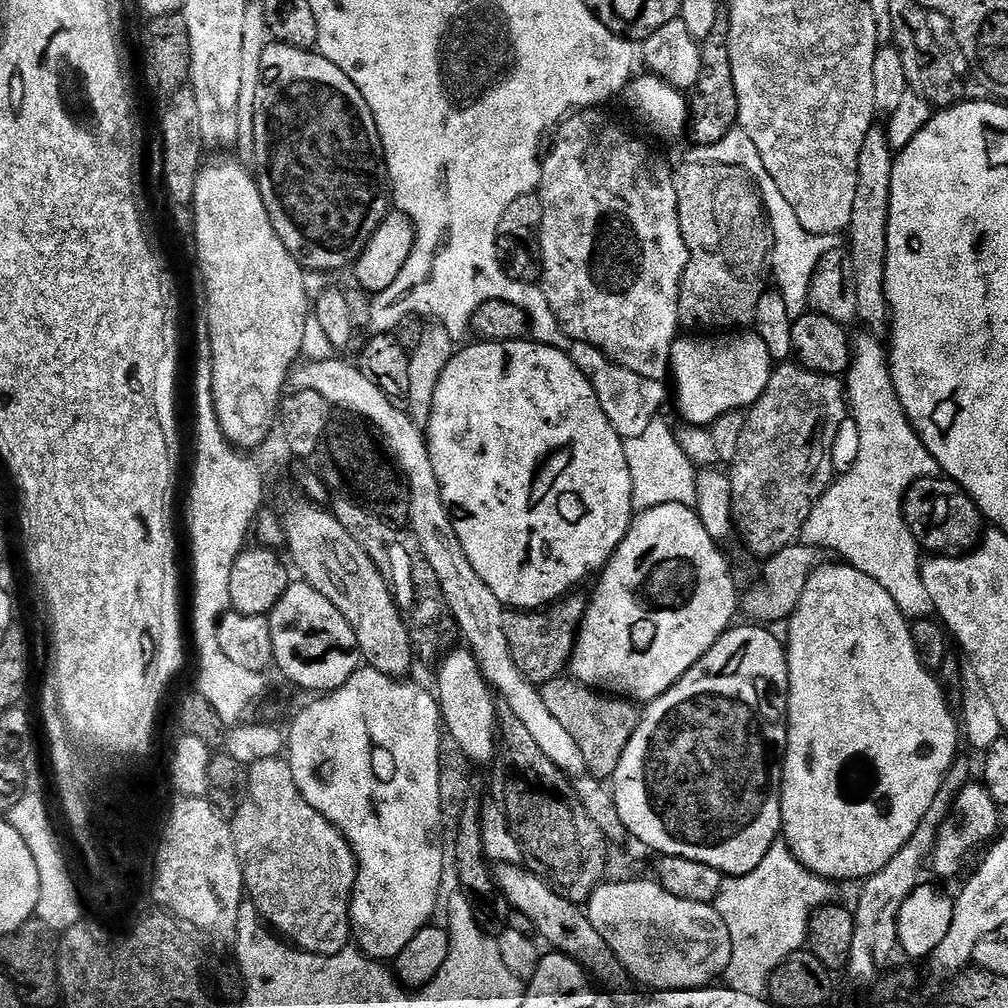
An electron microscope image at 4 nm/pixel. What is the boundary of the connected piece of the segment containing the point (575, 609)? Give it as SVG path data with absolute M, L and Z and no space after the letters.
M569 594L543 610L508 610L504 613L504 629L512 657L522 674L526 674L526 678L537 686L561 679L571 665L572 652L576 649L576 638L580 635L589 601L587 595L576 595L580 594Z

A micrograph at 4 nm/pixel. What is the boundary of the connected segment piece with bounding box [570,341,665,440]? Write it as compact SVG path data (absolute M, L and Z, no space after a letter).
M577 341L570 353L572 361L582 370L582 374L595 390L598 402L614 430L624 440L638 438L650 426L650 422L661 415L660 407L664 404L665 385L659 380L642 378L622 365L615 364L595 345Z

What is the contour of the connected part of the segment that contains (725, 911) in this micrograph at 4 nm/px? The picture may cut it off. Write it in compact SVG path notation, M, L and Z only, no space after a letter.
M777 842L750 874L725 879L714 907L732 930L732 962L722 974L727 987L763 997L776 971L809 943L814 913L836 896L837 885L810 871L787 843Z

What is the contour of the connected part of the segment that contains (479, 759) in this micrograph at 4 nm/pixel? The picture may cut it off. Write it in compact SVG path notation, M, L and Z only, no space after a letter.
M461 646L457 652L450 653L445 660L444 658L445 656L439 661L440 692L438 691L443 727L474 763L488 764L498 756L498 707L496 708L494 693L480 672L475 656L467 647Z

